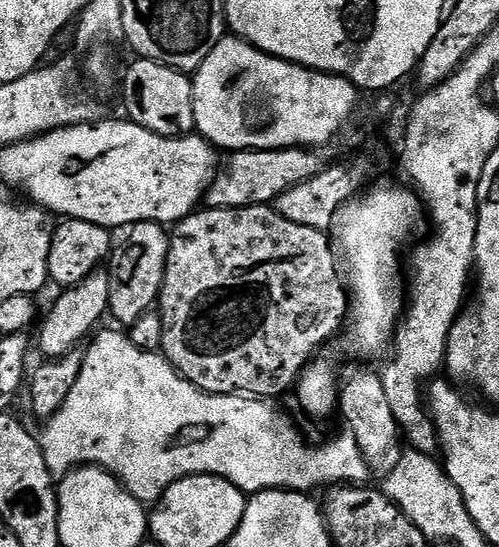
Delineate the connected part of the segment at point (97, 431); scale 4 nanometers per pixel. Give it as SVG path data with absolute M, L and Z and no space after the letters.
M103 329L101 333L93 339L95 342L91 344L90 351L88 349L85 351L82 359L82 367L80 368L80 376L76 380L76 388L72 388L72 392L68 392L68 400L64 400L64 404L59 410L43 425L46 427L43 428L42 434L40 433L40 441L42 451L44 452L44 460L48 464L51 474L55 476L65 476L79 466L101 466L102 469L114 475L114 477L130 491L131 496L133 496L135 500L143 504L156 504L162 498L164 491L172 484L176 484L176 480L187 478L188 476L196 476L197 474L215 474L216 476L220 476L224 480L236 484L236 488L240 488L242 493L247 496L259 494L262 490L296 490L299 492L310 492L313 491L313 486L326 488L331 484L362 484L367 481L366 477L371 477L372 471L370 467L367 466L353 434L342 432L339 438L334 438L331 442L324 443L323 446L309 446L309 444L298 435L298 430L290 423L289 416L281 414L281 412L274 407L277 405L275 405L273 401L253 396L243 396L241 394L205 394L201 388L192 385L189 380L182 377L182 375L166 361L161 353L153 354L152 352L144 352L140 348L136 348L136 344L132 344L132 340L123 333L121 329L113 329L114 330L106 331Z

